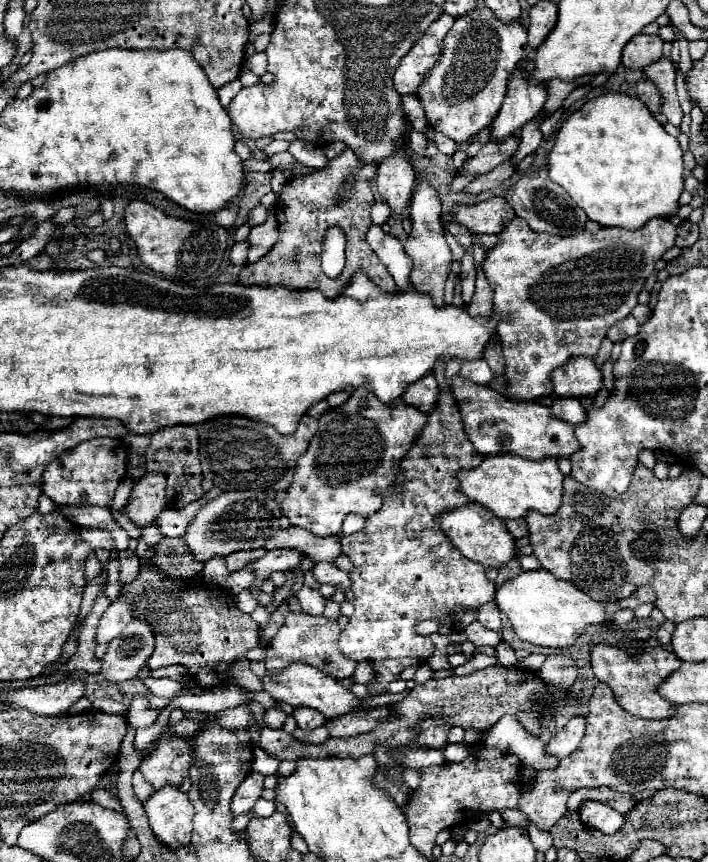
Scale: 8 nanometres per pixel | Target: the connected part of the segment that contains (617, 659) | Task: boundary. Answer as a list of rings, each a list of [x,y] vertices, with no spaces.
[[[599,644],[591,650],[591,668],[595,672],[595,678],[599,682],[609,684],[609,688],[615,694],[617,704],[625,712],[629,712],[633,716],[639,716],[639,718],[647,718],[647,720],[665,720],[669,716],[675,716],[675,704],[661,698],[657,688],[679,666],[681,666],[681,660],[673,652],[669,652],[661,646],[659,648],[649,648],[647,652],[643,650],[639,656],[629,656],[621,648],[609,646],[609,644]]]

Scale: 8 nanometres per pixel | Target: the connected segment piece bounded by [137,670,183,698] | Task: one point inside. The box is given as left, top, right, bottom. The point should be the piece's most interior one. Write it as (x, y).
(159, 686)

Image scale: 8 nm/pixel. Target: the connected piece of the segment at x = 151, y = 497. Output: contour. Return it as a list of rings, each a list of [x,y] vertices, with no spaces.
[[[149,472],[133,488],[125,516],[137,526],[149,526],[165,510],[165,474]]]

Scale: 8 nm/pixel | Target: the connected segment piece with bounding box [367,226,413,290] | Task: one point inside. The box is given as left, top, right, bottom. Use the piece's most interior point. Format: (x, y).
(390, 250)

